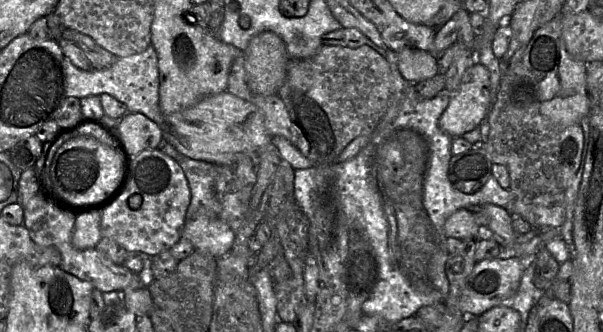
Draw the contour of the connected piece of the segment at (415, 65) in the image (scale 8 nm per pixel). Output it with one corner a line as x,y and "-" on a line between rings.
412,47
396,54
401,75
411,83
430,79
438,73
436,54

